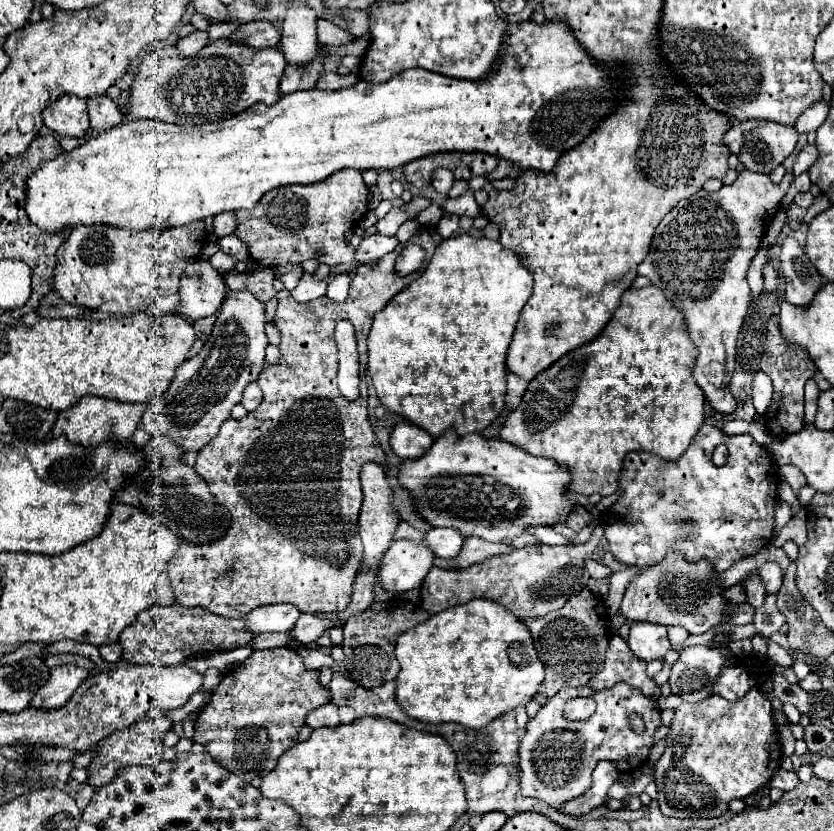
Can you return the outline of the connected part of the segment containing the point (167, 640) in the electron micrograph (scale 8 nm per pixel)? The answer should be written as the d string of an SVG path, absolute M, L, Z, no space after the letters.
M150 607L144 609L132 625L120 633L122 659L140 665L180 665L191 656L214 654L246 645L254 635L244 627L242 619L222 619L202 607Z

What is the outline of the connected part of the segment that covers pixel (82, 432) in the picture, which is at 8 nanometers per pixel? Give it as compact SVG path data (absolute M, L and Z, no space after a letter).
M82 397L74 407L60 411L58 419L52 427L52 435L60 437L66 435L66 439L74 445L82 447L96 447L106 441L128 441L142 415L146 411L146 403L122 403L122 401L112 401L112 399L102 399L102 397Z

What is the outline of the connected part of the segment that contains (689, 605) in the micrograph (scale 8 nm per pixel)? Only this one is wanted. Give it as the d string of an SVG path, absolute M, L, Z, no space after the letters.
M670 553L656 567L646 569L624 593L620 613L628 621L646 621L660 625L680 625L688 633L704 633L722 621L726 601L716 585L716 571L706 563L688 563L682 555Z

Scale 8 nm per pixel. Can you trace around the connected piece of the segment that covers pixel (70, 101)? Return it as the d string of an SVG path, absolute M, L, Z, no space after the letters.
M60 95L60 99L50 103L42 111L42 121L58 135L82 137L90 127L86 99L80 99L76 95Z

